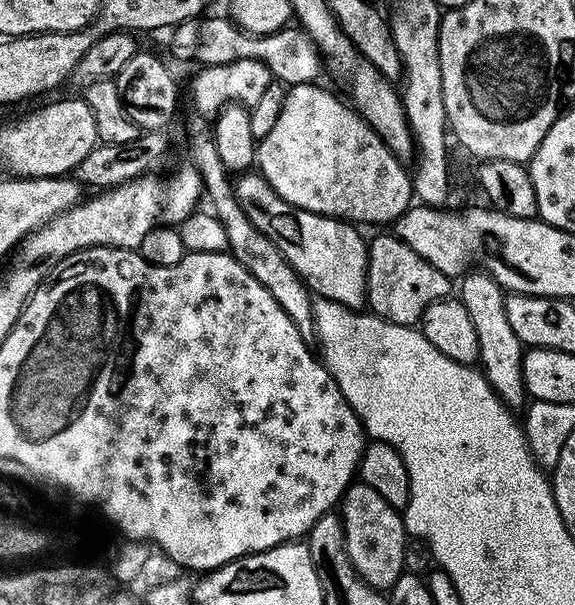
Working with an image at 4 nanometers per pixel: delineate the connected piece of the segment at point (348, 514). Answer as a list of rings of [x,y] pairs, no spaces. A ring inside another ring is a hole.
[[[353,482],[345,491],[338,504],[338,514],[342,521],[346,553],[354,569],[371,587],[391,589],[398,577],[405,574],[404,567],[404,517],[397,508],[389,505],[382,493],[374,493],[370,485]]]

